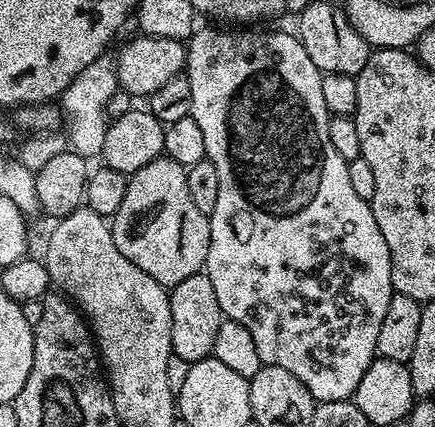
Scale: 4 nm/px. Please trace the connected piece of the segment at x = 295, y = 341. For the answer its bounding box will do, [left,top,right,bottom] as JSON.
[185,26,393,402]

